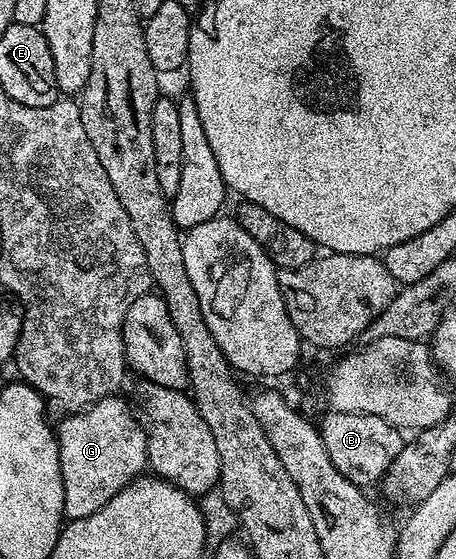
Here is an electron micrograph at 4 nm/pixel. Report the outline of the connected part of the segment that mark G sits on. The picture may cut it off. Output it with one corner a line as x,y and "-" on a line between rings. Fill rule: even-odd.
116,393
106,395
82,411
65,414
60,427
55,428
62,469
65,520
81,519
90,517
90,513
98,513
98,509
102,509
102,505
106,505
110,497
122,493
122,489
126,489
145,474
148,467
148,432
134,414
130,403
119,399
120,397

